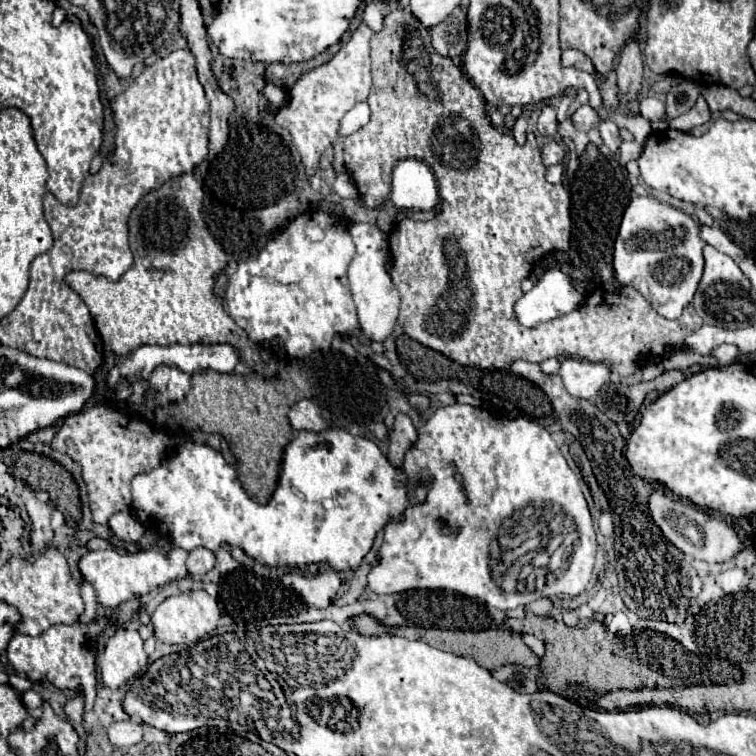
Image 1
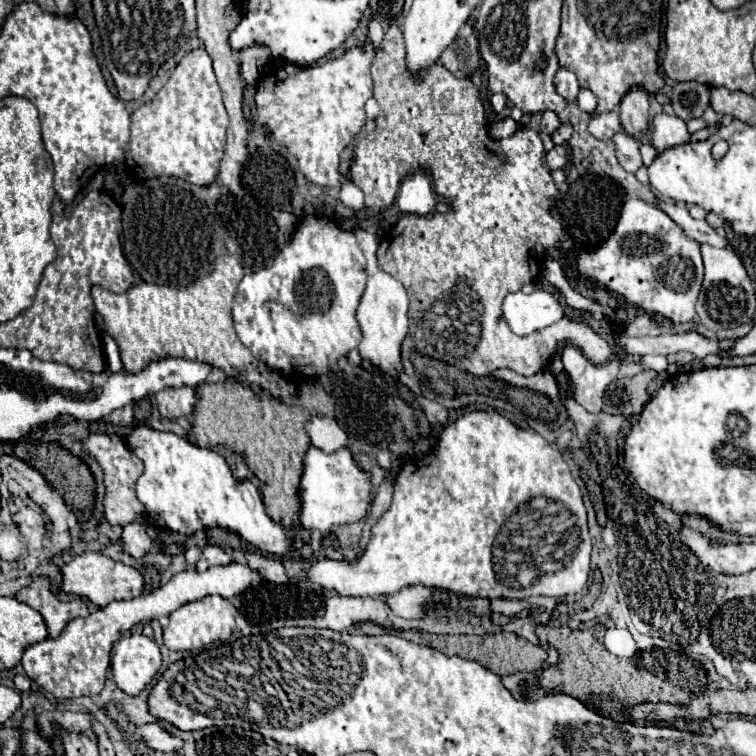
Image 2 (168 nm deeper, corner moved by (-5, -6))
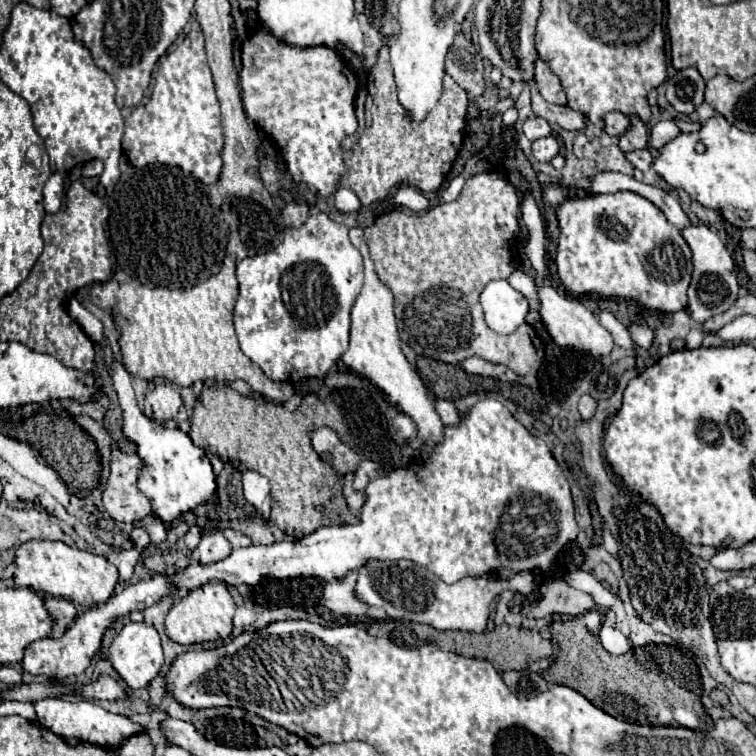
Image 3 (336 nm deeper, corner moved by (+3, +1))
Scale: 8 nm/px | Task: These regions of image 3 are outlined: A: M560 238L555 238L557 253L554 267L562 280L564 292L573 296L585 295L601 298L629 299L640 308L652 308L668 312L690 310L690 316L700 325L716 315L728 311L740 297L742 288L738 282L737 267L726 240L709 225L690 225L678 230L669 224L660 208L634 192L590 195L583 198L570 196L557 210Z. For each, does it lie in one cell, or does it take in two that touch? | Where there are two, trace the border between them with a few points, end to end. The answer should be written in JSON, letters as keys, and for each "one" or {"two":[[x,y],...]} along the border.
{"A":{"two":[[681,230],[680,233],[691,252],[692,262],[690,281],[686,291],[688,306]]}}

